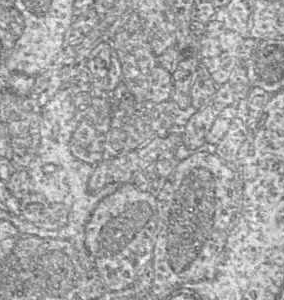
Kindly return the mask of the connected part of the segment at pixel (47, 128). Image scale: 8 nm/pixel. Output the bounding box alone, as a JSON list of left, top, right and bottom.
[17,86,122,261]

